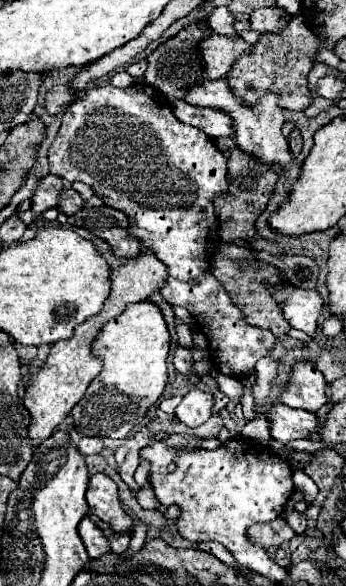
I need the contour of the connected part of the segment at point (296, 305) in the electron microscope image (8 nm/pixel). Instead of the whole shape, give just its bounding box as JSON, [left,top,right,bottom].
[273,286,323,336]

